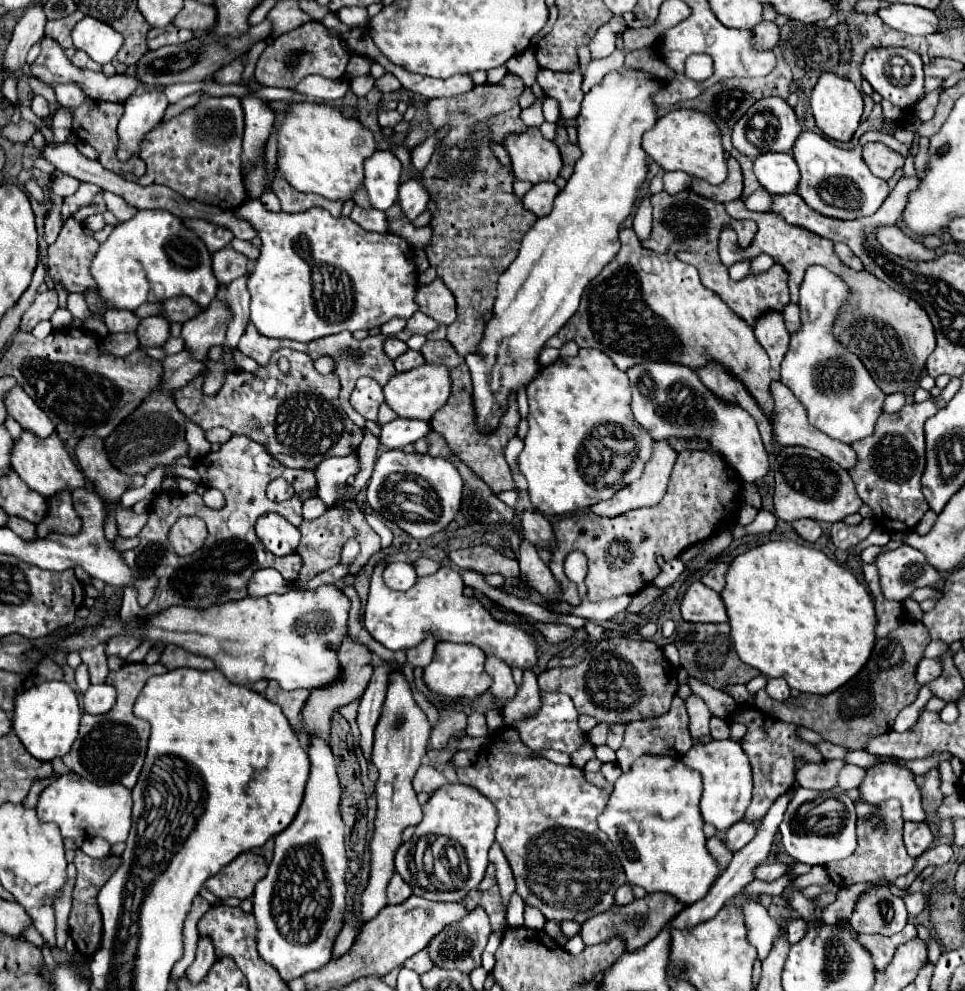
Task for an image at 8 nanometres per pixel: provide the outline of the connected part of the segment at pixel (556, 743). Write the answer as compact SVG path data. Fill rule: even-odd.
M540 692L540 700L542 700L542 706L536 714L526 716L524 720L512 724L512 728L520 736L520 742L526 744L530 750L552 748L552 750L566 752L566 754L572 754L574 750L578 750L586 742L586 734L578 726L578 712L570 696L558 694L558 692Z

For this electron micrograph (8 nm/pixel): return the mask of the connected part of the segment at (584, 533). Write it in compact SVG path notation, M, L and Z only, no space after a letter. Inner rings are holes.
M684 450L678 454L678 460L674 464L668 488L660 504L650 506L650 508L636 508L626 514L614 516L614 518L600 518L594 512L584 512L584 514L572 514L566 516L558 522L552 524L554 530L554 548L552 548L552 558L550 558L550 572L560 584L560 602L566 602L570 606L578 606L578 588L574 582L570 582L564 574L564 558L572 550L584 552L588 558L588 574L586 574L586 586L588 586L588 600L606 600L606 598L616 598L622 594L638 594L642 588L652 584L652 580L658 576L660 566L658 566L658 556L668 556L668 560L678 558L684 550L690 546L708 540L716 530L720 532L724 526L730 526L736 522L736 508L742 492L742 478L738 476L736 470L732 470L726 460L712 450Z

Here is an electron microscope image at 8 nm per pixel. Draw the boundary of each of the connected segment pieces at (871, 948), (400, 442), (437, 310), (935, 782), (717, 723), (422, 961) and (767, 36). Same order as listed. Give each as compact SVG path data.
M906 924L906 928L902 930L902 932L898 932L898 936L878 936L878 934L874 934L874 936L868 936L868 934L856 934L856 936L852 936L854 940L858 940L858 944L862 944L862 948L866 948L870 954L872 954L872 960L874 960L874 966L878 968L878 970L882 970L882 968L886 968L888 964L890 964L890 960L892 960L892 956L894 956L894 950L900 946L900 944L904 944L904 942L908 942L908 940L912 940L916 936L916 928L914 928L914 924Z
M396 418L382 426L380 444L388 448L404 448L406 444L414 444L416 440L424 438L428 432L430 432L430 424L426 420Z
M434 280L428 286L420 286L414 296L420 312L434 318L438 324L452 324L456 320L456 304L450 290L442 284L442 280Z
M932 768L930 772L922 774L922 776L914 776L916 786L920 788L922 794L922 802L924 802L924 810L928 812L928 822L934 822L934 810L942 804L942 792L940 792L940 772L938 768Z
M716 716L710 719L710 735L714 740L724 740L730 738L730 726L727 721Z
M422 950L422 952L418 952L416 956L408 958L408 960L406 960L402 966L404 966L404 968L414 970L416 974L424 974L424 972L428 972L428 970L430 970L434 964L432 964L432 960L430 960L428 952L426 952L426 950Z
M760 22L750 32L754 36L756 50L770 50L778 44L778 26L774 22Z

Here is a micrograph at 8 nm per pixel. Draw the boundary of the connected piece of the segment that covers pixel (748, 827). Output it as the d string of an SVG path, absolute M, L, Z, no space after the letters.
M740 820L732 825L725 834L730 852L738 852L742 846L746 846L756 836L756 830L758 830L758 822Z

